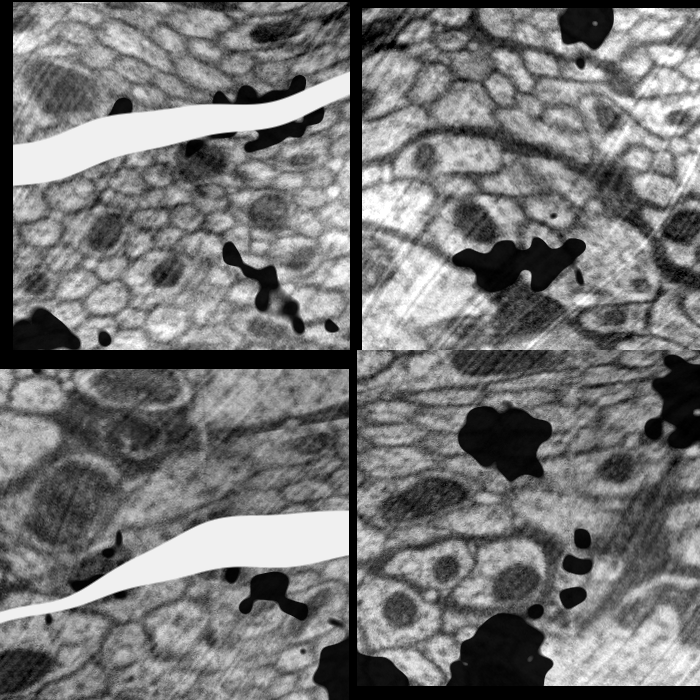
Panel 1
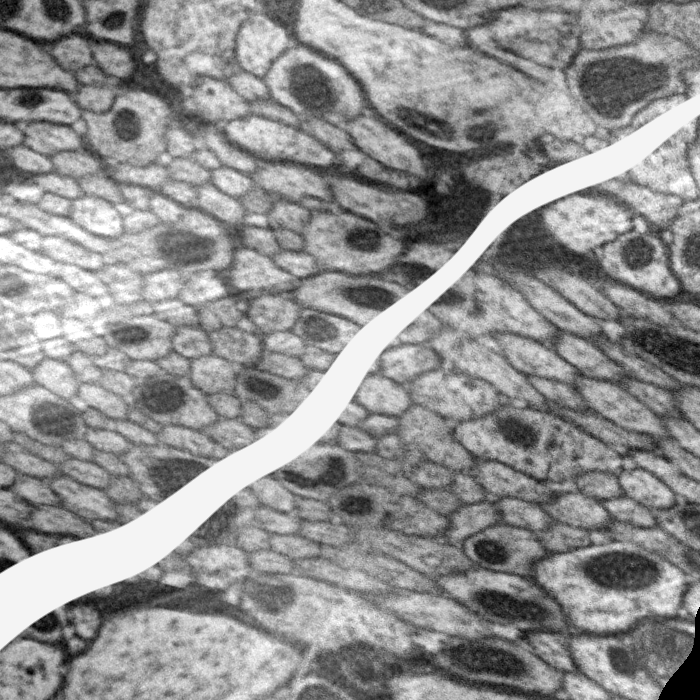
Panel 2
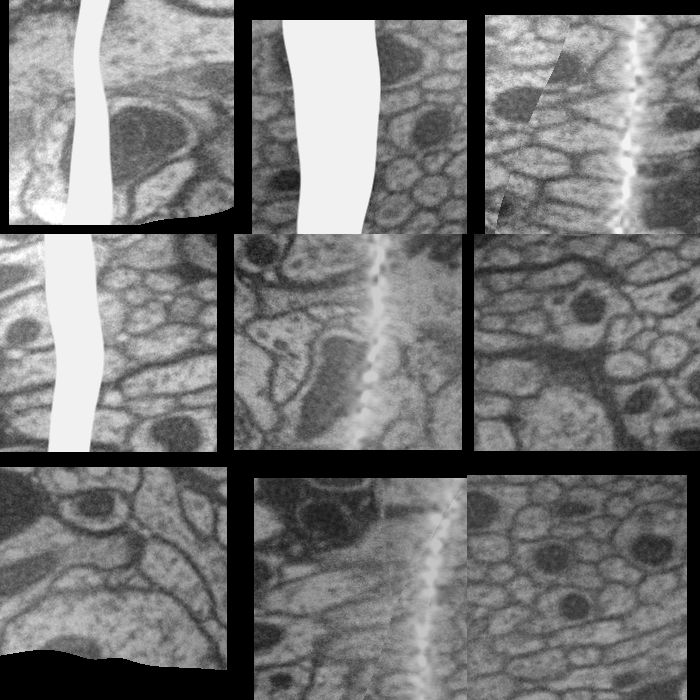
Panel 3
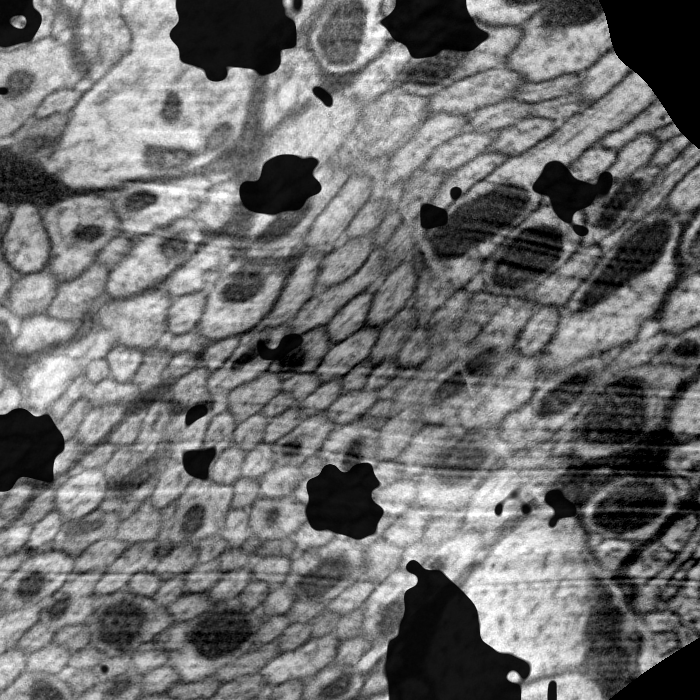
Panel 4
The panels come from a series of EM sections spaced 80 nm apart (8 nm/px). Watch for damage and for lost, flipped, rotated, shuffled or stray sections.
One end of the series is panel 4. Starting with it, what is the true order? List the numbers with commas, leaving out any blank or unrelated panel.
4, 1, 3, 2

